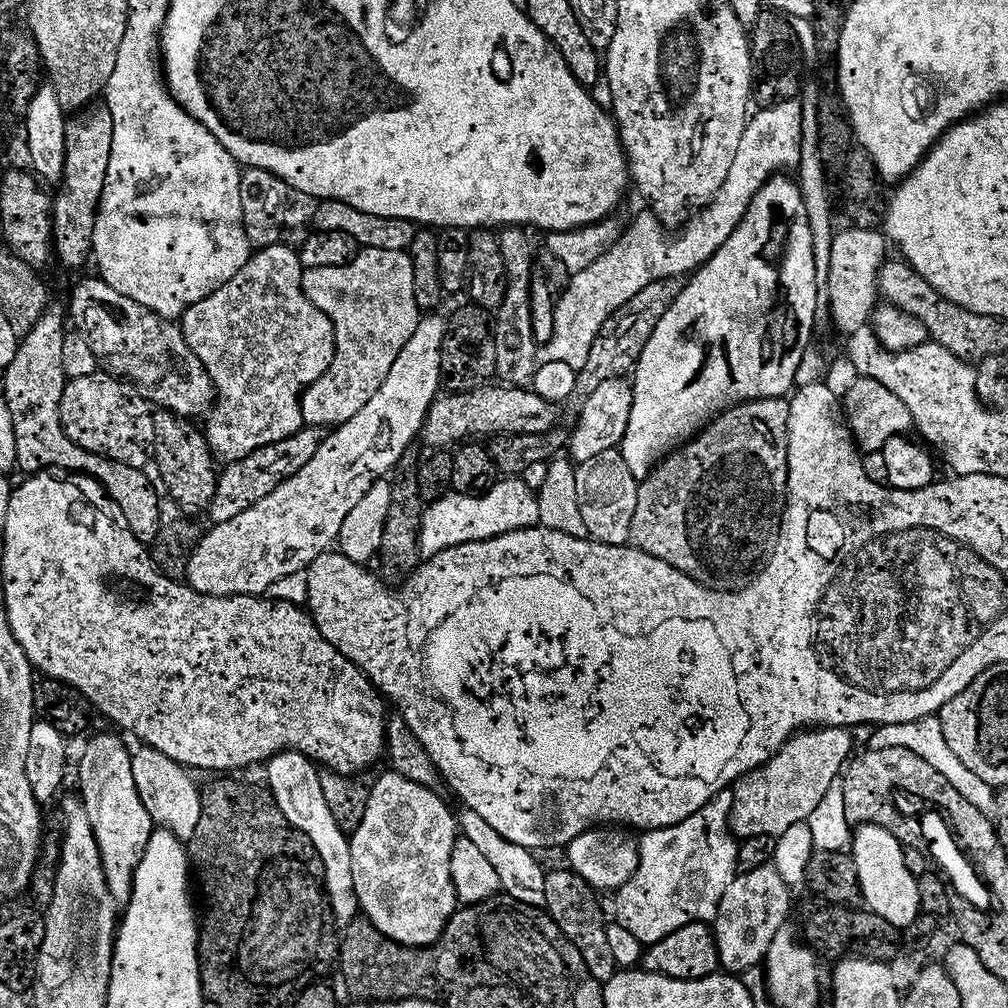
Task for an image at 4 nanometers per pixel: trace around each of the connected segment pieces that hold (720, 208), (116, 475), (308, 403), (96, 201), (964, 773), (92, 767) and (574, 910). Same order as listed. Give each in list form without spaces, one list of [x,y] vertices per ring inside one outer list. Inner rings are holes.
[[[795,99],[787,100],[778,106],[760,108],[757,116],[755,113],[749,119],[746,130],[742,134],[742,143],[738,145],[738,155],[734,157],[734,166],[730,166],[730,175],[727,176],[722,190],[718,190],[715,198],[707,206],[699,209],[698,214],[693,215],[683,231],[679,234],[670,234],[669,229],[661,224],[660,219],[651,210],[644,210],[632,225],[628,224],[623,229],[622,237],[612,249],[598,258],[588,269],[573,275],[568,281],[568,289],[564,291],[563,296],[559,297],[554,318],[554,334],[550,342],[546,342],[539,349],[539,363],[566,362],[566,366],[577,370],[586,366],[586,358],[590,358],[590,346],[594,346],[602,326],[618,309],[626,306],[626,302],[630,302],[634,294],[646,290],[650,282],[658,282],[671,276],[691,277],[699,272],[704,267],[704,263],[714,254],[718,254],[718,250],[726,246],[730,234],[734,234],[742,218],[746,218],[746,210],[750,210],[750,202],[754,202],[758,190],[762,190],[762,186],[766,186],[766,182],[773,176],[787,173],[789,171],[787,168],[796,170],[801,167],[800,159],[804,156],[804,108],[800,103],[799,99]]]
[[[56,306],[49,307],[48,311],[45,312],[44,317],[40,319],[38,322],[38,326],[34,326],[34,330],[30,330],[30,334],[28,336],[23,337],[20,342],[20,349],[18,350],[18,358],[14,358],[14,362],[10,362],[10,366],[7,371],[3,373],[2,380],[4,380],[4,384],[2,384],[2,390],[6,394],[6,402],[10,406],[10,414],[11,418],[14,421],[14,432],[15,432],[15,441],[18,447],[18,464],[17,467],[19,471],[22,473],[24,471],[25,475],[37,475],[43,471],[60,471],[67,472],[70,474],[83,474],[85,477],[92,477],[97,482],[101,484],[102,487],[108,492],[109,499],[113,500],[120,508],[122,514],[124,515],[123,523],[126,525],[129,532],[133,532],[137,538],[141,540],[142,543],[146,546],[150,546],[153,542],[156,541],[156,536],[160,533],[160,529],[162,527],[162,519],[160,520],[160,496],[161,493],[158,491],[157,485],[154,483],[152,485],[152,480],[147,475],[149,474],[147,471],[141,470],[139,468],[131,468],[130,466],[122,466],[118,462],[114,462],[113,460],[108,460],[104,456],[99,456],[98,454],[94,454],[93,452],[86,451],[82,446],[78,446],[72,439],[66,434],[65,428],[62,426],[61,422],[61,402],[64,397],[64,386],[66,383],[66,377],[64,374],[64,367],[62,366],[62,342],[64,341],[66,335],[66,327],[64,328],[64,320],[66,324],[66,312],[64,312],[60,308],[56,308]]]
[[[365,248],[357,251],[356,256],[346,266],[334,266],[322,270],[307,270],[304,273],[304,293],[306,298],[322,314],[330,318],[336,335],[336,353],[334,362],[318,382],[314,382],[300,397],[300,409],[305,425],[309,428],[331,430],[350,422],[378,390],[382,390],[382,382],[386,382],[386,374],[394,366],[398,354],[410,338],[414,338],[414,330],[418,330],[422,313],[414,298],[414,262],[408,252],[398,250],[374,250]]]
[[[107,101],[87,104],[79,112],[67,117],[66,166],[59,185],[60,201],[52,205],[52,242],[54,256],[68,268],[80,268],[89,263],[94,242],[96,216],[100,212],[100,199],[106,190],[106,174],[110,170],[110,150],[114,146],[114,114],[110,114]]]
[[[927,716],[925,720],[915,720],[909,724],[885,724],[877,727],[868,744],[870,750],[886,750],[887,748],[901,748],[910,750],[918,754],[918,758],[926,758],[942,778],[947,778],[950,786],[954,786],[960,797],[966,802],[970,802],[974,807],[985,814],[986,817],[995,819],[997,812],[997,789],[992,788],[978,774],[973,774],[971,770],[966,770],[966,765],[954,755],[954,750],[950,750],[950,745],[946,742],[946,734],[942,734],[942,726],[936,716]]]
[[[96,736],[84,748],[80,756],[80,792],[79,799],[84,801],[84,809],[90,818],[90,826],[94,830],[94,838],[98,842],[98,850],[108,890],[117,905],[127,905],[132,897],[134,874],[142,862],[142,854],[146,854],[146,846],[154,831],[154,821],[146,806],[142,806],[142,798],[138,794],[138,786],[134,782],[134,766],[132,752],[116,736]]]
[[[563,870],[564,872],[549,871],[545,878],[545,904],[546,914],[556,923],[558,930],[582,954],[586,964],[586,970],[595,980],[607,982],[616,977],[618,967],[611,954],[610,945],[606,938],[605,921],[600,921],[600,912],[596,909],[598,893],[595,888],[584,883],[575,872]]]

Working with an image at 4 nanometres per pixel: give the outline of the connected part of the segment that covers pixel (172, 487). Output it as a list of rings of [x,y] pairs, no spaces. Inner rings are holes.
[[[163,410],[153,411],[154,438],[156,439],[156,455],[154,468],[160,471],[159,483],[164,483],[163,491],[172,495],[176,503],[177,513],[188,518],[200,518],[211,509],[216,493],[218,479],[218,464],[208,444],[208,437],[203,431],[195,428],[191,419],[176,416],[173,412]]]

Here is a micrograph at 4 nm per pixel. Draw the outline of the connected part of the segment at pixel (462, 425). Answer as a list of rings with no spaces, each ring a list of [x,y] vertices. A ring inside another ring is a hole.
[[[524,386],[492,387],[444,394],[437,398],[424,420],[422,440],[429,444],[429,449],[444,450],[449,446],[460,446],[473,438],[484,438],[480,436],[495,438],[518,434],[547,434],[559,425],[556,423],[560,420],[561,405],[551,404],[549,400]]]

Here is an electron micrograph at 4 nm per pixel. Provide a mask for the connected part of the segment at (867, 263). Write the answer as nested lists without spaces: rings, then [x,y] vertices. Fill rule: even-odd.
[[[851,226],[845,228],[845,232],[842,232],[842,230],[836,232],[834,250],[830,250],[830,282],[826,289],[826,308],[832,311],[833,326],[841,332],[841,337],[847,338],[854,334],[856,330],[862,330],[863,327],[869,326],[871,315],[878,306],[880,268],[888,258],[888,254],[886,254],[888,240],[885,233],[880,230]]]

